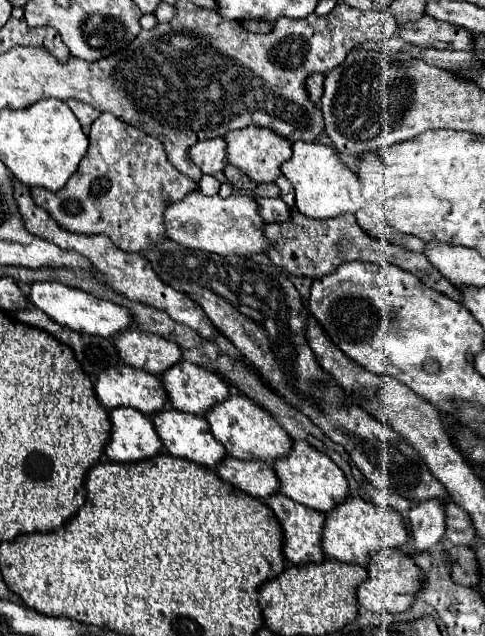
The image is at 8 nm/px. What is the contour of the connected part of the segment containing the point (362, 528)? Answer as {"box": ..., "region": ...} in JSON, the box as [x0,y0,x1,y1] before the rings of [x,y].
{"box":[320,495,408,567],"region":[[[350,495],[346,501],[338,503],[326,513],[320,541],[324,555],[342,563],[360,563],[362,567],[366,567],[366,559],[372,557],[372,551],[380,551],[384,547],[400,549],[408,541],[408,533],[402,515],[390,505],[378,505]]]}

